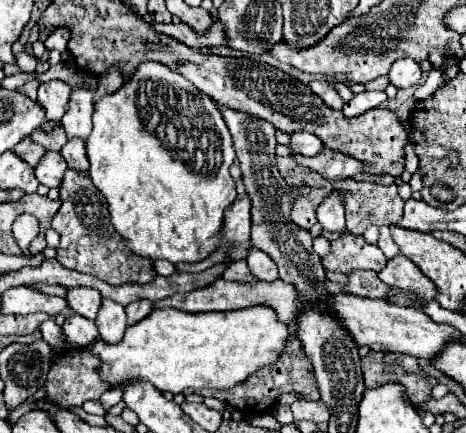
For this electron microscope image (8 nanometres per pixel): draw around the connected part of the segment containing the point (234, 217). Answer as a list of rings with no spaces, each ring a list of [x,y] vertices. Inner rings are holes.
[[[237,196],[235,202],[225,210],[225,226],[223,226],[223,244],[235,244],[229,258],[245,258],[251,242],[251,200],[249,196]]]

